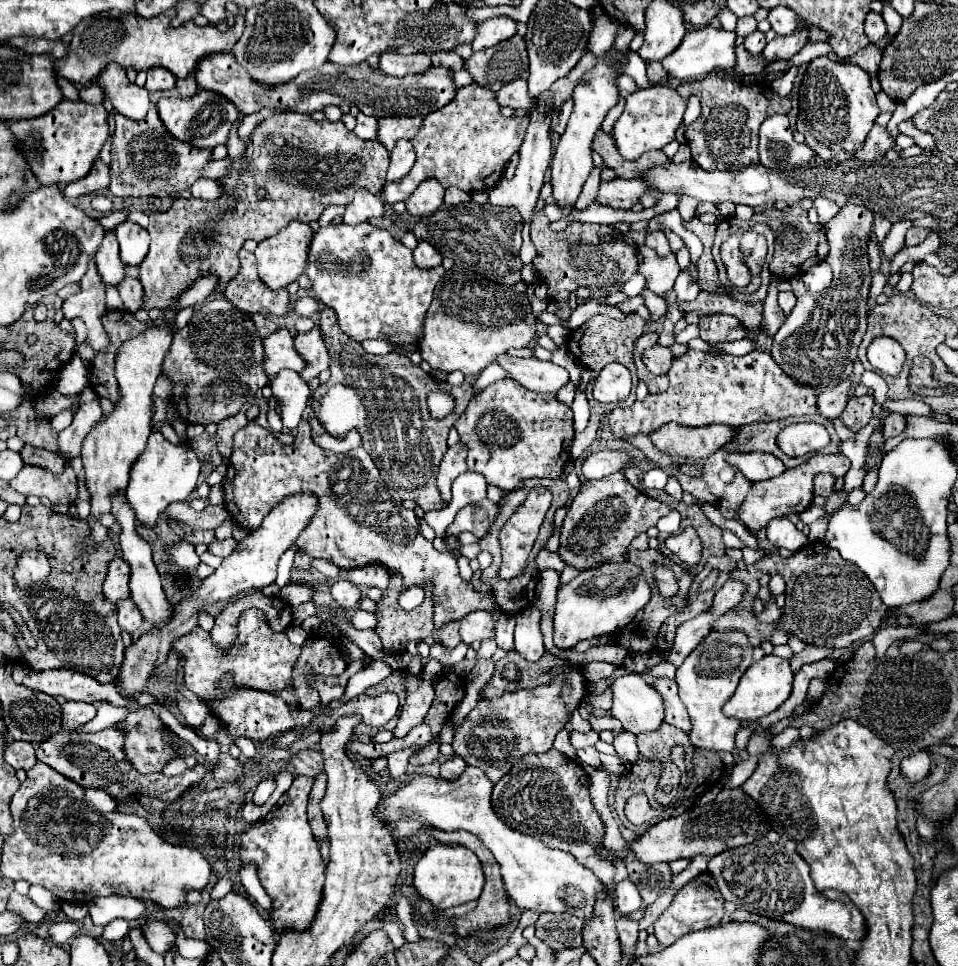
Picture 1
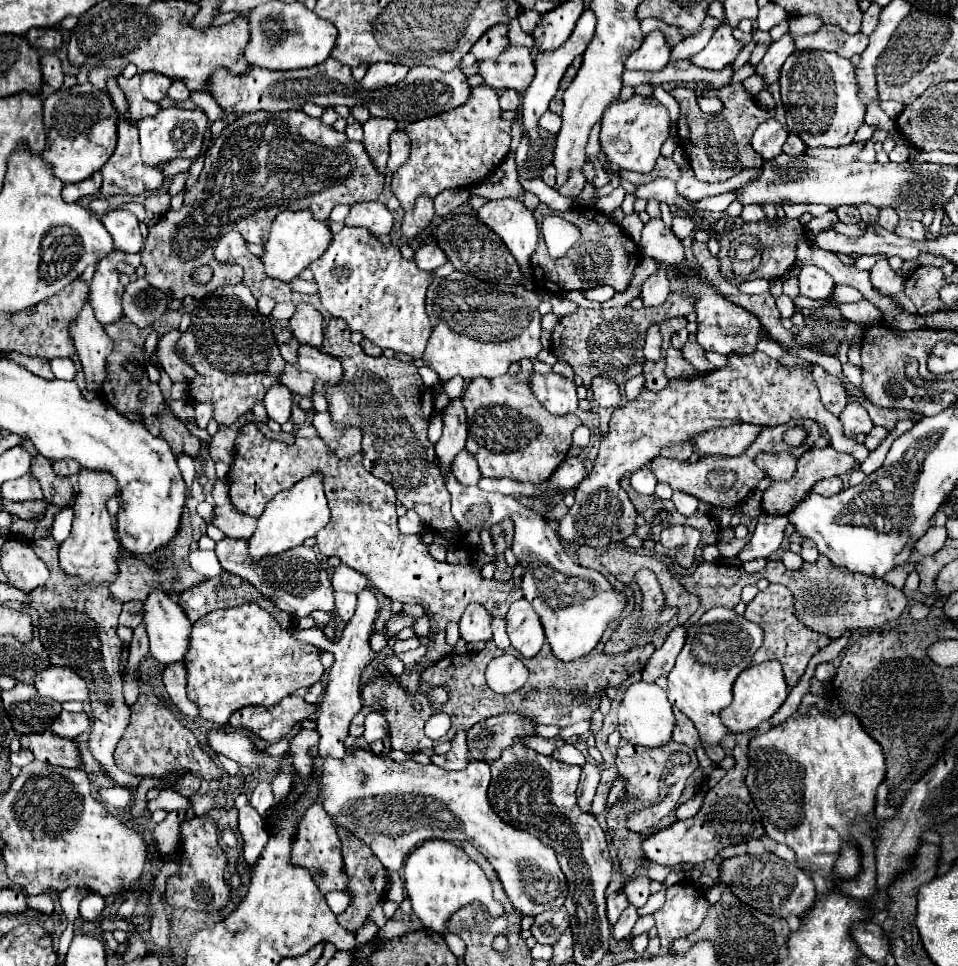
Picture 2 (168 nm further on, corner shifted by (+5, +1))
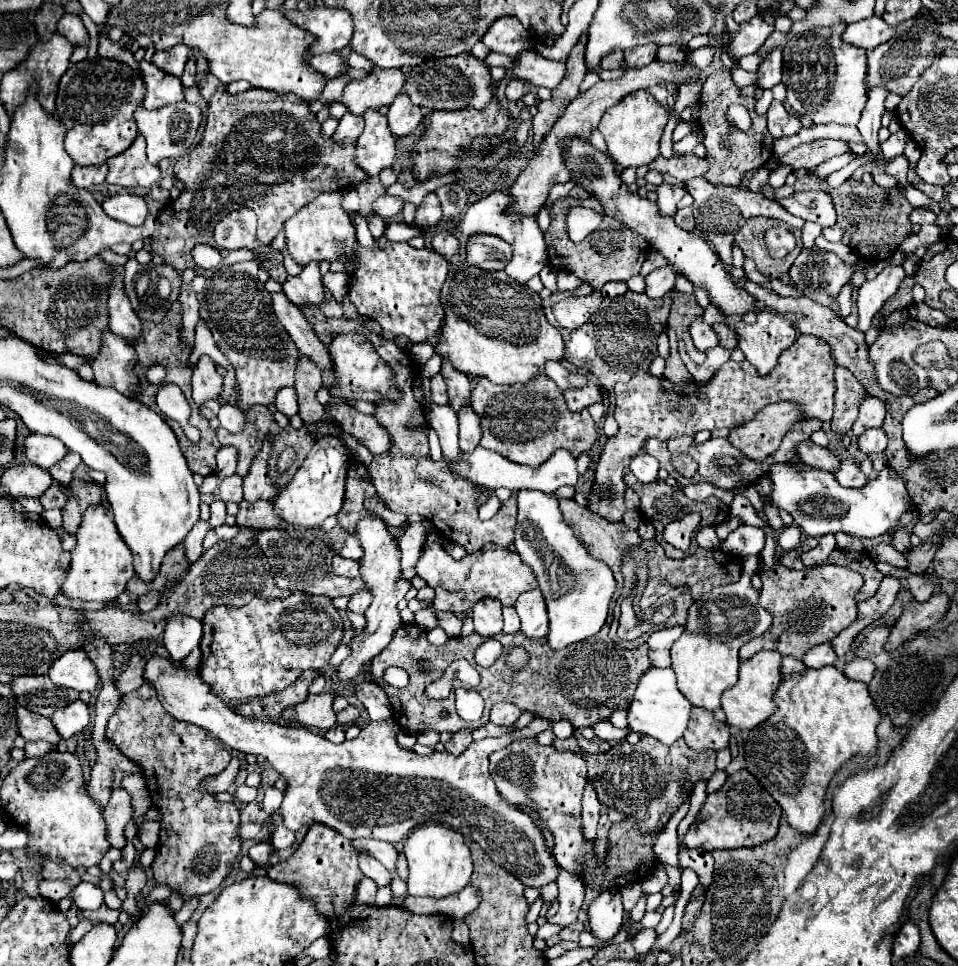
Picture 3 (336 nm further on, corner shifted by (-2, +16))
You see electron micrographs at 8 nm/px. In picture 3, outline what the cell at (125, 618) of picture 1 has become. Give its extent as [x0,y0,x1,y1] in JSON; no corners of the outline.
[137,592,159,612]

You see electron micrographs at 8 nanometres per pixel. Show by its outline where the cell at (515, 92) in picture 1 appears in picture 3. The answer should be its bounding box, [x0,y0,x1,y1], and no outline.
[505,78,529,102]

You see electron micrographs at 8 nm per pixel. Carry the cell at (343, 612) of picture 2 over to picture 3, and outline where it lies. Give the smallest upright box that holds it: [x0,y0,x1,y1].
[349,592,373,614]

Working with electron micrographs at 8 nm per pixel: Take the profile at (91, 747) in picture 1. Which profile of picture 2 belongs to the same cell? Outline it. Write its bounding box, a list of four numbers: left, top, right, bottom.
[20,731,84,769]

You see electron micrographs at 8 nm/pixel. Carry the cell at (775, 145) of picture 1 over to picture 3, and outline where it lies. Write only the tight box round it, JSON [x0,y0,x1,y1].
[767,100,803,138]

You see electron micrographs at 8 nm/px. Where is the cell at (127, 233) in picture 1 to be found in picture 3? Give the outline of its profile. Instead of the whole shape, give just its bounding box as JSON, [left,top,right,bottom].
[101,194,147,226]

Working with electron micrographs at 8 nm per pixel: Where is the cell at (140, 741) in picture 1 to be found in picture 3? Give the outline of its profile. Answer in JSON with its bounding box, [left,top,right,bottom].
[105,682,241,900]

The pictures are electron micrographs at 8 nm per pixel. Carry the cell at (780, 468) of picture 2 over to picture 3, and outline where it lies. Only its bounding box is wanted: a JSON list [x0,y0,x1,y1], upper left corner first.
[797,440,841,472]

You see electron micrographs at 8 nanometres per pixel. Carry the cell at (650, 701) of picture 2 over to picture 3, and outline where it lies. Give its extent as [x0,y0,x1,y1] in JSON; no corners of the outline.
[629,668,691,746]

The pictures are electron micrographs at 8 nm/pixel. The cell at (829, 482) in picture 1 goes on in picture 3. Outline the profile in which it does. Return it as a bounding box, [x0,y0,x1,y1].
[835,460,867,488]

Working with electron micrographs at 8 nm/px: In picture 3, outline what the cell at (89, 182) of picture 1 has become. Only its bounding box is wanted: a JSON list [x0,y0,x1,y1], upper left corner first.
[71,164,107,190]

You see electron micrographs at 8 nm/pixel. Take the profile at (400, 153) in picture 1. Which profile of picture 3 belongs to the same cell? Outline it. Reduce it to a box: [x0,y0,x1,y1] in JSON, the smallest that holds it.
[389,92,423,138]

